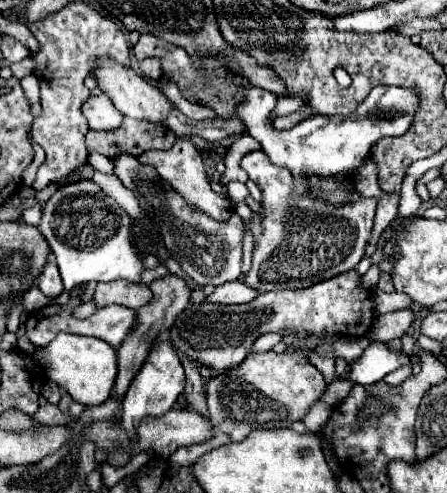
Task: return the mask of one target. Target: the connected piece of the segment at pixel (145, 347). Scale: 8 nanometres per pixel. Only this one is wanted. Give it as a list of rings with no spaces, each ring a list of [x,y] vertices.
[[[170,273],[170,275],[166,275],[166,277],[154,279],[154,281],[150,283],[150,289],[152,289],[152,293],[154,293],[154,299],[150,301],[150,305],[140,307],[140,309],[136,311],[138,323],[136,323],[134,331],[126,337],[126,341],[122,343],[122,347],[118,349],[118,377],[116,377],[116,387],[114,387],[118,399],[124,397],[128,385],[130,385],[132,379],[136,377],[138,369],[144,365],[144,361],[146,361],[152,345],[156,343],[156,339],[158,339],[160,335],[166,335],[166,333],[168,333],[168,329],[172,327],[172,323],[174,323],[174,319],[178,317],[178,313],[190,303],[190,291],[192,291],[192,289],[190,289],[190,285],[188,285],[182,277],[178,277],[178,275],[172,275],[172,273]]]

